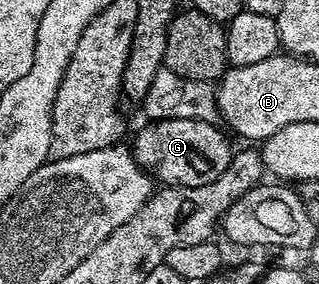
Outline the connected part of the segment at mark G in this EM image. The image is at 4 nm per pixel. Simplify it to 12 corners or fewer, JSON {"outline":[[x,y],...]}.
{"outline":[[151,120],[129,149],[168,186],[213,184],[233,157],[215,122]]}

